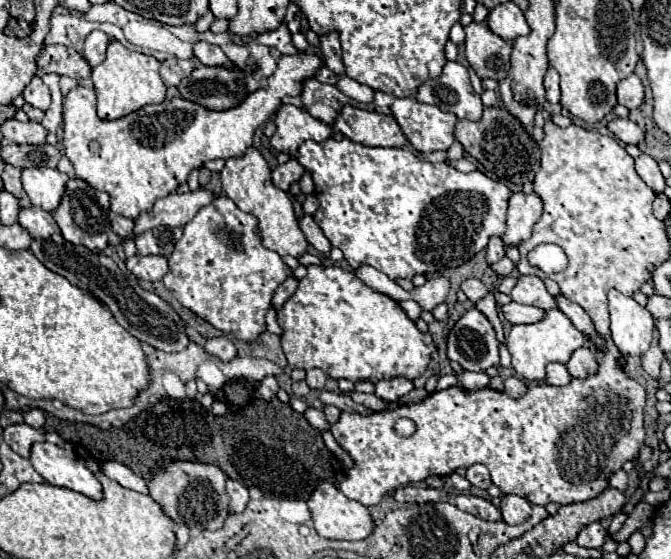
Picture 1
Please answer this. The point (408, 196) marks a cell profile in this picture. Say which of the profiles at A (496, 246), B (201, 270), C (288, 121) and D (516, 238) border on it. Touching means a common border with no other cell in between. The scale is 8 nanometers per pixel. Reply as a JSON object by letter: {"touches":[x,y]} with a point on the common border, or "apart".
{"A":{"touches":[489,238]},"B":"apart","C":{"touches":[310,139]},"D":{"touches":[506,214]}}

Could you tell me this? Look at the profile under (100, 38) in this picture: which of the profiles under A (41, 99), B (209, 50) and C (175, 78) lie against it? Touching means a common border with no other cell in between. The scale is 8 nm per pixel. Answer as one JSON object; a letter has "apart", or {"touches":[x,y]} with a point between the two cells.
{"A":"apart","B":"apart","C":"apart"}

